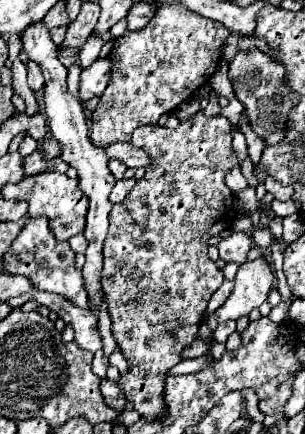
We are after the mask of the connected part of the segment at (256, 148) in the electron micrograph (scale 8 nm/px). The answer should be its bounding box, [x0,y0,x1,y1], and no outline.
[239,110,263,164]

